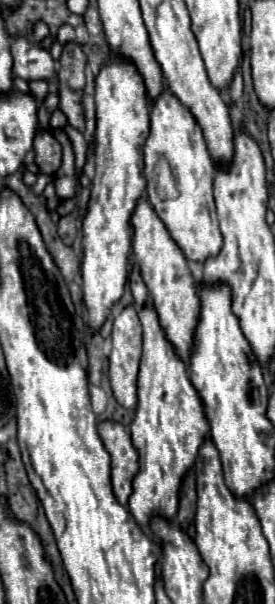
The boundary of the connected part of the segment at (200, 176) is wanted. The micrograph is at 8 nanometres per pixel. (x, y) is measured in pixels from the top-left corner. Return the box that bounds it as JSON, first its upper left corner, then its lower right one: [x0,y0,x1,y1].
[144,88,222,262]

